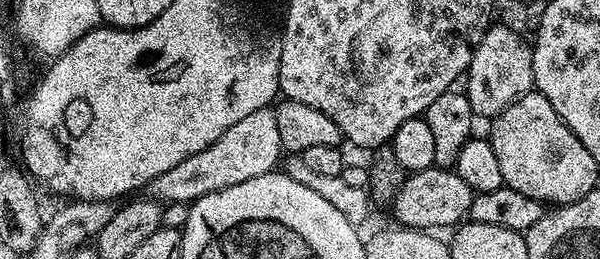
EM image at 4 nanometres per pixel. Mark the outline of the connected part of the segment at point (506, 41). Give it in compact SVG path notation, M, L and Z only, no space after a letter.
M491 24L480 47L476 47L476 55L464 74L465 81L464 92L474 114L479 118L497 117L513 101L534 89L532 49L527 38L525 41L516 30L509 29L506 25Z

